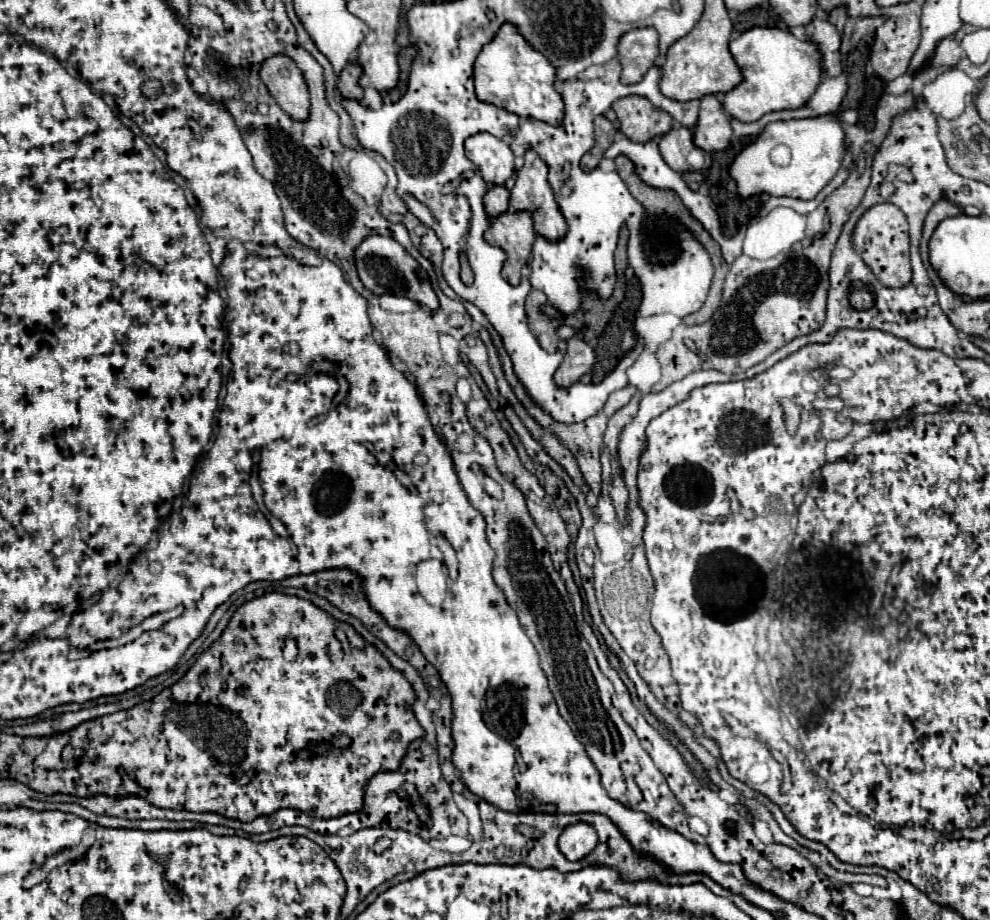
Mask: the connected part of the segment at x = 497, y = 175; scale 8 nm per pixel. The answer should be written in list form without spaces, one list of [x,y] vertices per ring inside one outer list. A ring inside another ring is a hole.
[[[480,132],[464,142],[466,156],[478,166],[482,178],[488,184],[506,184],[514,174],[514,154],[500,138]]]

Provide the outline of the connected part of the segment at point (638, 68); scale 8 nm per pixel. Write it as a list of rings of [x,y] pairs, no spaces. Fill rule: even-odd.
[[[634,28],[620,38],[618,58],[622,64],[622,82],[634,84],[644,78],[658,56],[658,32],[654,28]]]

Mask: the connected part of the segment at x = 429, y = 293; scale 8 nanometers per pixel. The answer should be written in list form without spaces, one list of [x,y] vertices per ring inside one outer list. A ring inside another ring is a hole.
[[[368,236],[358,248],[356,248],[356,268],[362,284],[374,292],[380,294],[394,294],[394,296],[406,296],[418,304],[428,306],[430,310],[438,310],[438,298],[430,286],[426,270],[420,268],[420,264],[392,238],[388,236]]]

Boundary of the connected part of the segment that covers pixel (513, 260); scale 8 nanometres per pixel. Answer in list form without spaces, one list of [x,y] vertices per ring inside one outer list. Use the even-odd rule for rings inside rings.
[[[504,212],[492,220],[492,226],[486,230],[484,238],[506,252],[506,262],[502,276],[510,284],[520,282],[520,270],[526,266],[536,240],[530,212]]]

